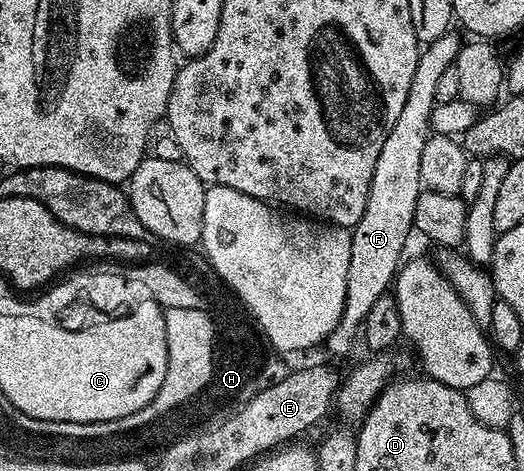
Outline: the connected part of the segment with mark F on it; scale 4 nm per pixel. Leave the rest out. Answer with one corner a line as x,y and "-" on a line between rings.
450,33
431,41
420,52
407,101
403,101
403,110
395,125
391,125
387,141
383,141
379,161
375,161
375,173
371,173
371,185
367,193
367,209
363,209
363,217
359,217
351,229
353,240
351,269
347,269
347,301
339,325
327,340
327,348
333,355
345,355
352,349
353,342
362,334
367,313
371,313
371,305
375,305
375,301
379,301
379,297
383,297
396,280
403,262
401,254
405,251
405,242
409,234
412,236
415,231
415,201
419,201
419,193
423,190
419,161
423,157
423,145
427,145
431,134
433,108
438,105
435,88
440,75
456,64
462,46
463,39
456,33

